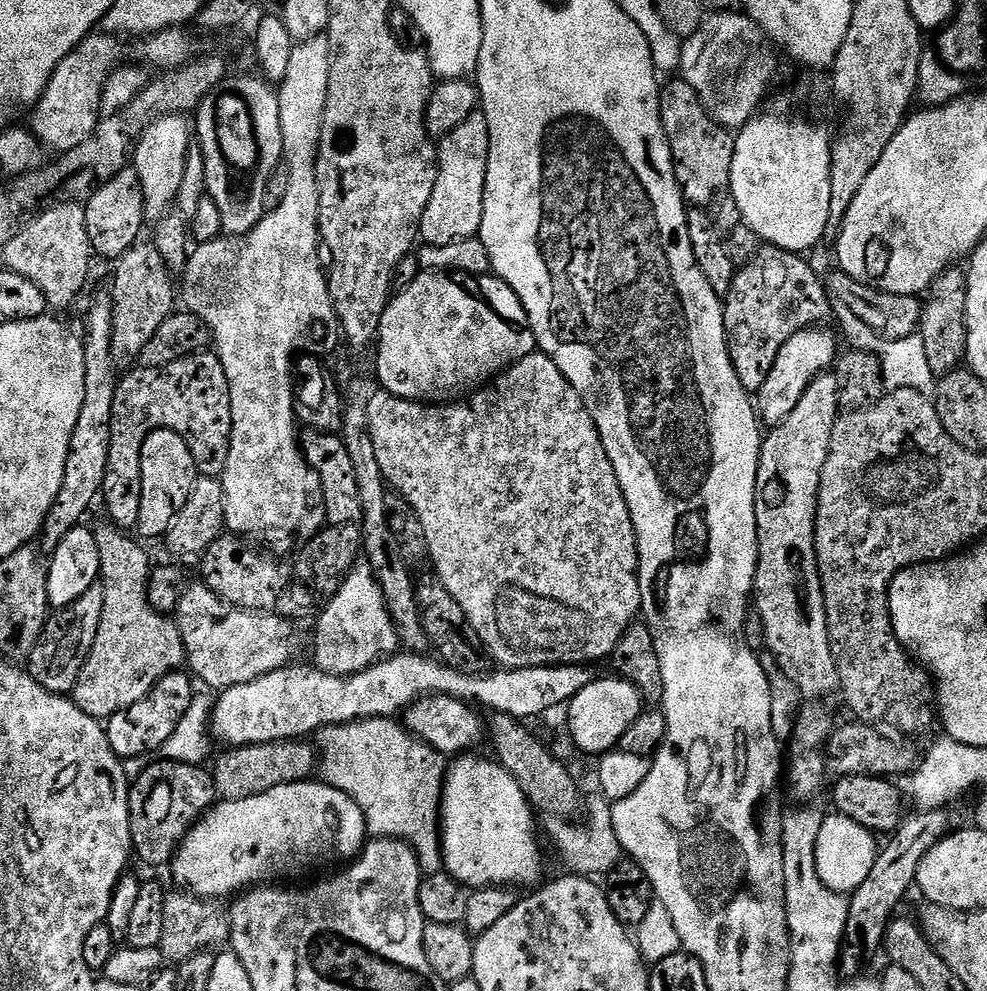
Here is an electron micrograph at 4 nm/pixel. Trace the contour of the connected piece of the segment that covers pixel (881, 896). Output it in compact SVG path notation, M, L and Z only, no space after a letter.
M944 808L916 810L913 813L913 816L905 815L897 823L895 832L887 837L888 845L885 848L883 845L877 851L874 866L870 866L870 874L866 874L866 882L862 882L862 886L858 886L858 890L851 893L838 965L841 973L859 973L863 969L860 967L863 966L864 959L871 952L879 953L883 949L888 925L897 915L896 907L903 902L908 887L916 884L918 866L922 858L926 858L926 854L930 854L930 850L934 850L934 846L938 846L938 842L942 842L953 827L952 820Z

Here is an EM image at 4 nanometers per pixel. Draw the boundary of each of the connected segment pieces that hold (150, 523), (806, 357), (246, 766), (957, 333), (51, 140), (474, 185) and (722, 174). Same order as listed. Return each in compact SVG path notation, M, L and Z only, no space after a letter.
M169 428L154 430L144 440L140 451L140 523L138 532L141 537L160 536L167 533L170 522L186 506L192 487L198 479L196 459L192 447L185 437Z
M824 326L805 328L803 332L791 336L782 350L778 350L778 358L774 358L774 366L770 374L766 374L766 382L762 382L758 393L758 412L765 425L780 424L786 414L798 406L806 386L810 386L816 376L829 371L837 363L836 340L826 329Z
M299 739L279 740L276 744L246 744L243 748L229 747L224 750L220 757L215 757L216 768L211 769L212 781L216 784L217 797L225 800L241 800L250 798L254 794L262 794L274 786L293 784L296 780L307 780L317 771L318 752L308 742L301 742Z
M953 266L945 270L932 285L928 298L918 325L919 339L926 348L926 357L928 357L930 368L935 374L955 372L965 363L968 354L968 278L965 269Z
M93 34L87 36L73 52L66 54L54 70L46 90L31 109L31 131L45 145L56 147L57 153L68 152L74 146L96 135L96 125L102 119L100 99L108 75L121 63L120 44L115 35Z
M477 110L458 126L449 136L443 137L438 144L440 169L438 178L434 182L434 194L430 194L430 202L422 214L419 239L424 244L434 246L450 246L450 242L462 242L479 237L482 226L482 210L484 209L484 191L486 190L486 162L490 150L490 134L488 123L483 111Z
M672 78L660 89L660 117L668 145L672 151L672 161L676 164L676 181L680 184L680 193L693 208L707 209L720 195L730 188L730 170L734 166L734 146L736 141L733 133L723 128L698 98L694 86L690 86L683 78Z

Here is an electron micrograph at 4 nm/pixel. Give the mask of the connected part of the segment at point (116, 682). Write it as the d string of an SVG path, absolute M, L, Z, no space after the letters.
M112 526L109 532L104 528L95 529L98 542L98 554L102 561L100 566L100 580L104 585L106 602L102 606L102 618L98 626L98 634L94 638L94 646L84 663L80 677L76 679L76 686L72 689L71 699L76 701L86 714L97 718L107 718L137 704L142 698L150 694L150 690L163 676L183 669L186 664L184 643L180 628L171 615L159 612L148 597L148 580L152 576L154 560L148 557L148 552L139 544L139 539L131 540L131 535Z

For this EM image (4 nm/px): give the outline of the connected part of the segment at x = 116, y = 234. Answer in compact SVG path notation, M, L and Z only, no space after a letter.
M129 166L123 172L119 172L114 179L103 181L97 187L96 191L87 197L86 203L84 204L84 213L86 214L88 233L92 239L92 247L99 255L101 252L104 256L119 258L132 249L141 239L140 231L143 230L144 219L146 219L144 195L142 194L142 186L140 185L140 179L138 178L135 167Z

